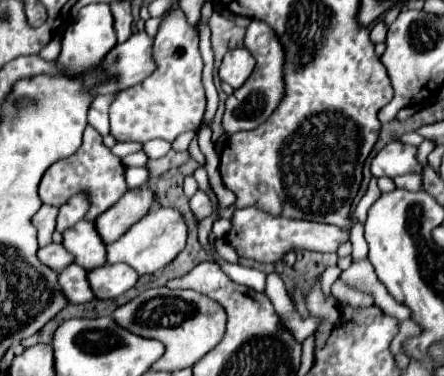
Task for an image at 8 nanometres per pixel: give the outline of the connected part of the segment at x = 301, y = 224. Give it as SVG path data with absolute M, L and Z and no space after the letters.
M255 207L237 209L231 223L233 223L233 227L227 233L227 243L233 245L237 255L247 257L247 259L257 259L263 263L273 263L273 261L281 259L291 249L335 253L341 243L349 241L349 233L351 233L351 225L341 229L341 227L333 227L333 225L325 225L325 223L285 219L285 217L275 217L265 211L259 211Z

